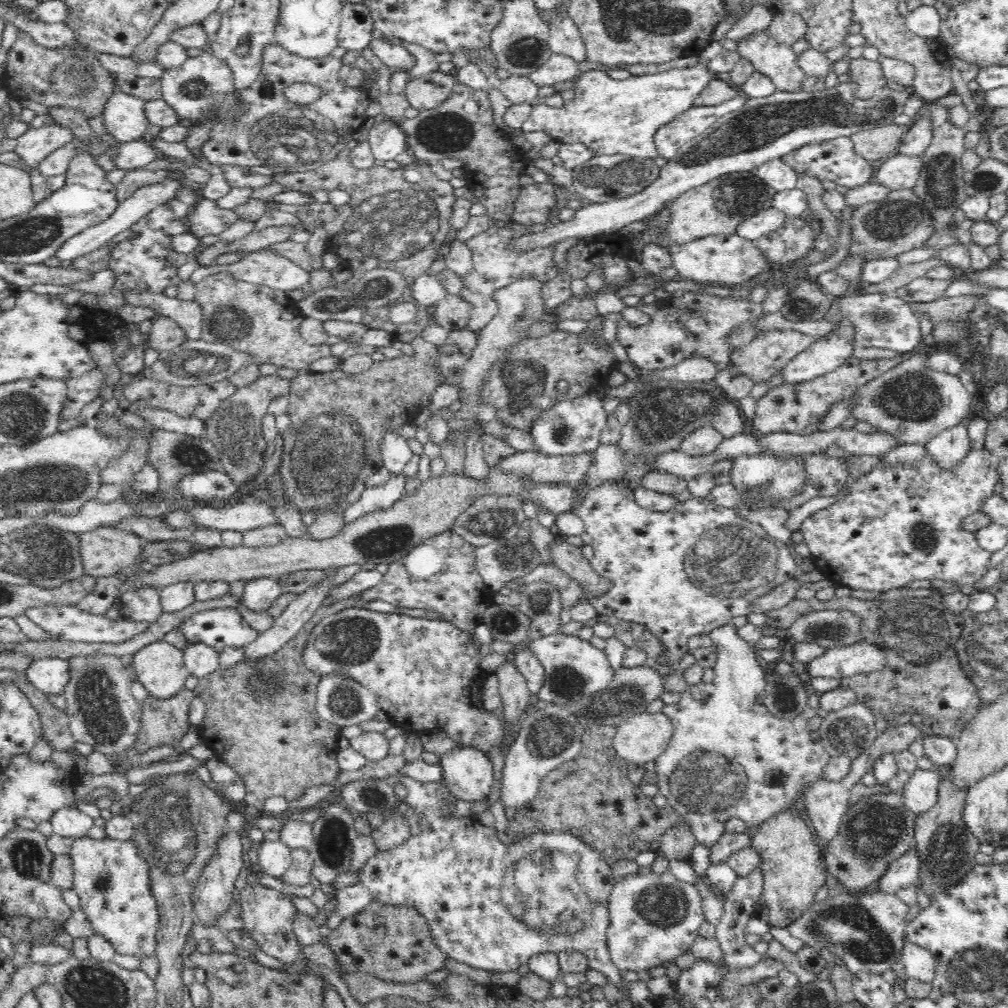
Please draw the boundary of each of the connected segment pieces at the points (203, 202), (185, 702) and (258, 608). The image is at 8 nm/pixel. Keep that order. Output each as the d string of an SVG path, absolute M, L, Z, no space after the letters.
M202 196L187 221L188 232L198 239L207 235L218 235L238 220L240 219L234 215L233 210L221 208L216 200L208 200Z
M184 688L181 692L168 699L148 697L144 702L141 702L140 730L138 730L138 738L136 738L136 744L131 748L132 752L130 754L143 755L148 750L158 748L158 746L170 746L176 752L184 753L181 739L192 729L188 714L194 699L196 699L195 693Z
M274 577L250 579L241 596L241 604L249 612L264 612L276 602L284 592Z

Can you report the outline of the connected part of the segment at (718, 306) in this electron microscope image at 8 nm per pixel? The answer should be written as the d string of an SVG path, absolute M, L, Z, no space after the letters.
M686 291L679 298L671 296L665 300L662 306L652 314L648 324L642 324L636 328L631 326L619 328L616 340L624 346L629 360L636 364L638 371L641 369L670 368L688 360L688 358L696 358L696 356L707 358L719 371L727 368L729 364L729 354L732 351L730 350L730 333L742 324L754 321L762 314L762 303L752 302L748 299L741 300L740 297L732 298L729 296L724 298L714 296L714 294L706 294L706 292Z

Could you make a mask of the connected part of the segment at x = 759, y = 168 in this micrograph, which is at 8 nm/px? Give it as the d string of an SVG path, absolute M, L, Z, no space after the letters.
M782 157L773 158L756 165L756 168L751 173L778 192L796 188L798 180L797 173Z

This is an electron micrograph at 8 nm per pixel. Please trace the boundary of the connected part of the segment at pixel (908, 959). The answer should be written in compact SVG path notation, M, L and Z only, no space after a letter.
M906 940L900 962L905 966L907 977L922 982L933 981L935 977L935 960L929 950Z

